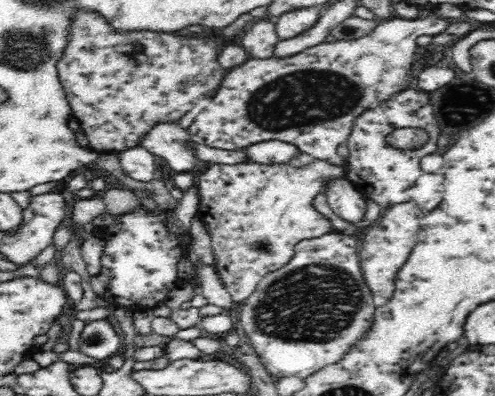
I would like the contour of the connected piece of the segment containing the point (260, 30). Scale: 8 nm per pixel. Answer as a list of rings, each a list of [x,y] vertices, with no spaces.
[[[269,17],[259,20],[243,35],[241,45],[250,58],[267,59],[273,57],[275,45],[280,40],[275,29],[275,21]]]

